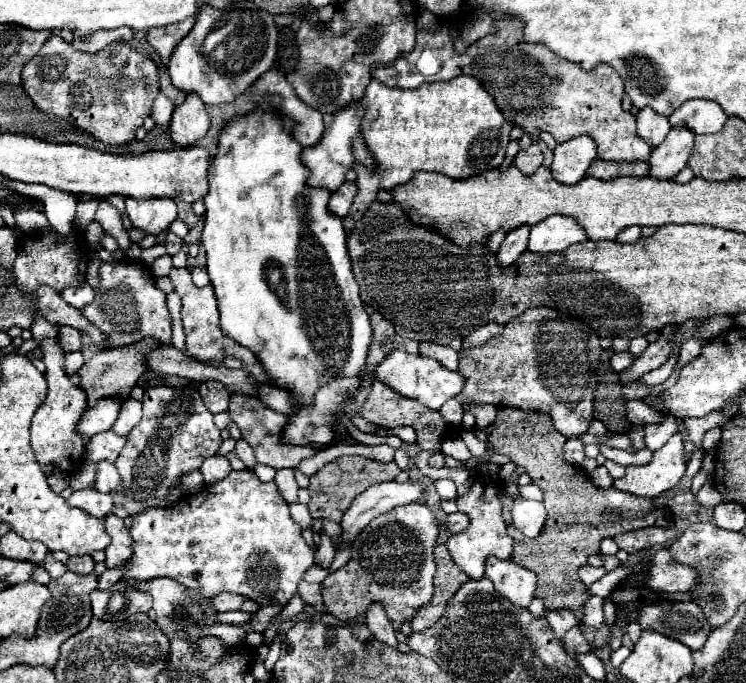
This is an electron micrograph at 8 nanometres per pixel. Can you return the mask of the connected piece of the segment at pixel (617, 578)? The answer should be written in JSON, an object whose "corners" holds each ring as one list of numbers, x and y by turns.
{"corners":[[618,566,616,570,610,570,610,572,608,572,604,578,600,578,598,582,590,584,586,592,588,592,590,596,608,598,608,596,614,592,614,588,616,588,630,572,634,572,634,568,622,568,622,566]]}

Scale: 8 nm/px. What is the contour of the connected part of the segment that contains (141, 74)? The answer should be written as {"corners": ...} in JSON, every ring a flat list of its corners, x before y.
{"corners":[[54,34,48,38,42,50,22,68,22,86,42,112,70,120,74,126,90,132,104,144,132,142,136,128,140,128,144,118,150,116,152,102,160,90,158,70,154,62,132,50,128,44,112,44,108,46,108,50,102,50,98,54,86,54,76,52,72,44,66,44,60,36]]}

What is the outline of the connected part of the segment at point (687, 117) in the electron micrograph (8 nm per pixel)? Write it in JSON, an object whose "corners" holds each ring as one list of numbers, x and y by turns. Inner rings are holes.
{"corners":[[690,100,682,104,678,110,674,110,668,122,672,128,680,124,692,130,694,134,714,134,722,130,722,126,726,124,726,114,712,100]]}

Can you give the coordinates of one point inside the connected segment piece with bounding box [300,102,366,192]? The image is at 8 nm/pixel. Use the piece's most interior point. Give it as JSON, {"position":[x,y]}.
{"position":[328,161]}

